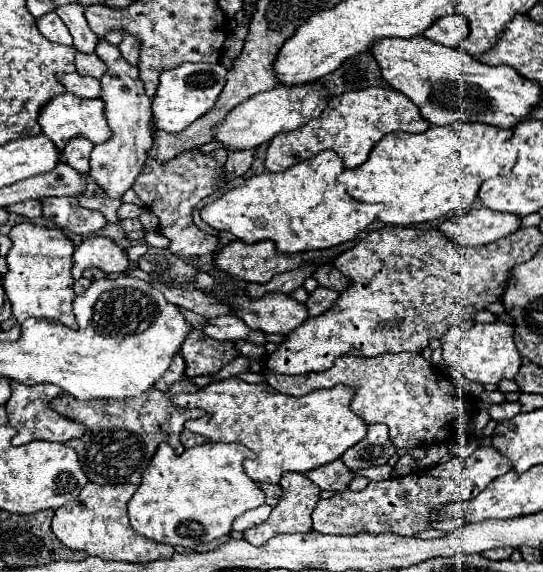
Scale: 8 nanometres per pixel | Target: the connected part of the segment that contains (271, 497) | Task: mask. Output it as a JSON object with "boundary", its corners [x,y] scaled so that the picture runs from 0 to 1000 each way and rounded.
{"boundary":[[[475,844],[483,851],[483,858],[490,862],[490,879],[497,886],[505,886],[519,865],[519,851],[516,848],[494,848],[494,844]]]}

